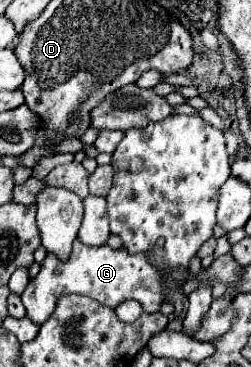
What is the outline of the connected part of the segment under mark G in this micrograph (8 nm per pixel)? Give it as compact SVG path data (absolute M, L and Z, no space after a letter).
M75 239L71 257L67 261L59 261L53 255L45 257L45 261L41 263L39 275L29 281L27 289L21 295L21 301L27 309L27 317L37 325L49 319L59 297L71 295L71 293L91 297L97 303L113 309L127 299L135 299L141 303L145 313L155 313L159 311L161 303L167 299L167 289L171 281L173 281L171 271L153 267L147 255L129 255L129 251L111 249L109 245L87 247L79 239Z

